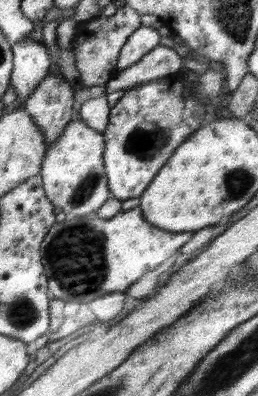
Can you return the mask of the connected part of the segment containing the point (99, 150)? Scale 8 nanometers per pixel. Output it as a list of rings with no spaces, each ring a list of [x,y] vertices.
[[[79,117],[75,118],[62,137],[50,146],[41,175],[45,179],[48,197],[59,210],[63,210],[67,215],[86,217],[100,211],[110,201],[112,193],[105,166],[106,151],[105,132],[90,127]]]

